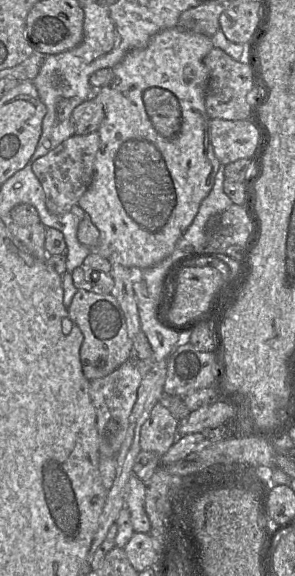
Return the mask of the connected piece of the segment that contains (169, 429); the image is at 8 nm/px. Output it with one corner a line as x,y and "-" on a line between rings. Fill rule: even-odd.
158,402
140,431
140,447
143,451
155,452
162,456
174,442
181,438
178,434
179,421

